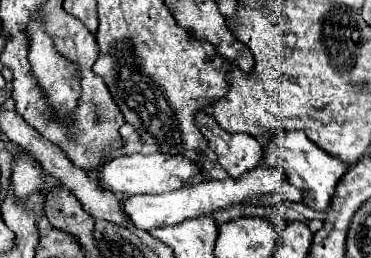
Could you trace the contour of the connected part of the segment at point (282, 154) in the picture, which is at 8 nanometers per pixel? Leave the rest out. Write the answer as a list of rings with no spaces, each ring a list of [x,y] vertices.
[[[280,130],[280,134],[274,134],[272,140],[260,140],[260,144],[264,146],[264,164],[268,166],[284,166],[290,184],[298,186],[300,190],[304,190],[304,204],[310,206],[312,210],[324,212],[334,188],[338,184],[338,180],[344,176],[344,172],[350,166],[344,166],[344,162],[340,162],[340,158],[326,154],[324,150],[320,150],[314,142],[310,142],[306,138],[306,134],[302,130]]]

